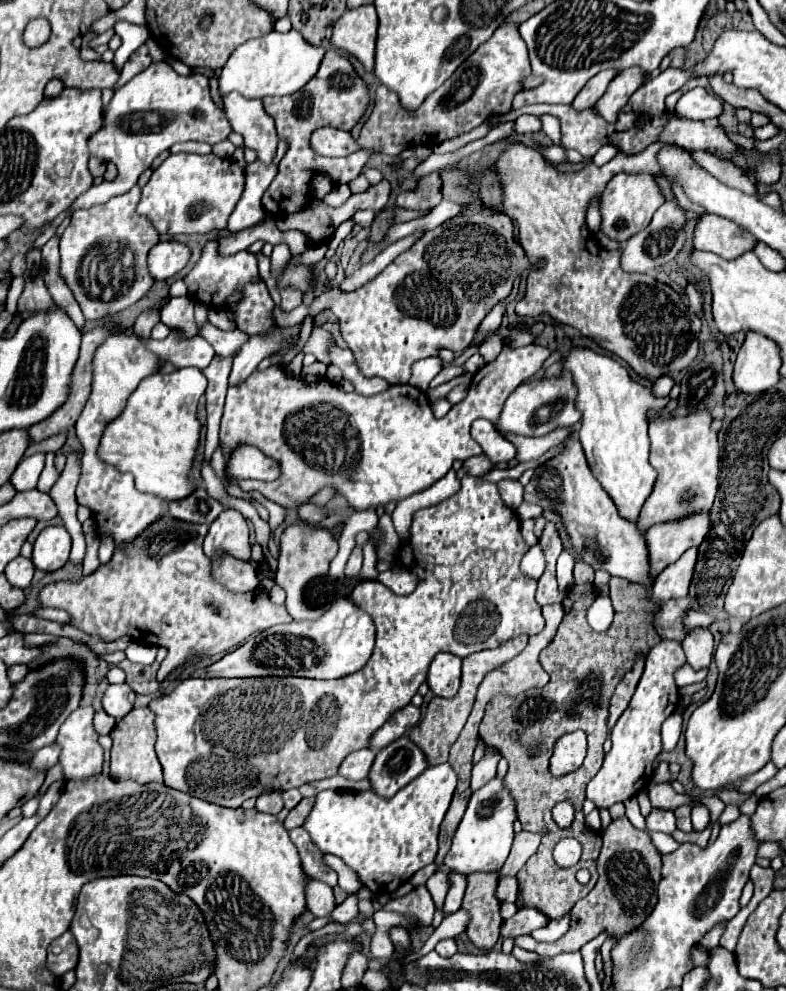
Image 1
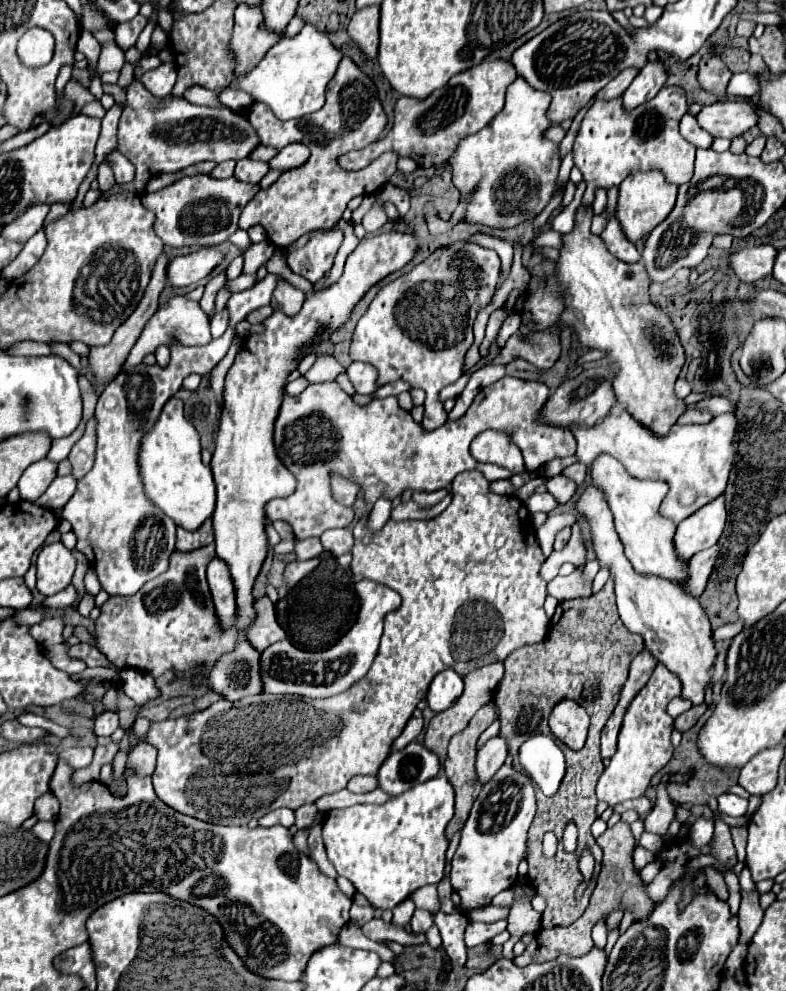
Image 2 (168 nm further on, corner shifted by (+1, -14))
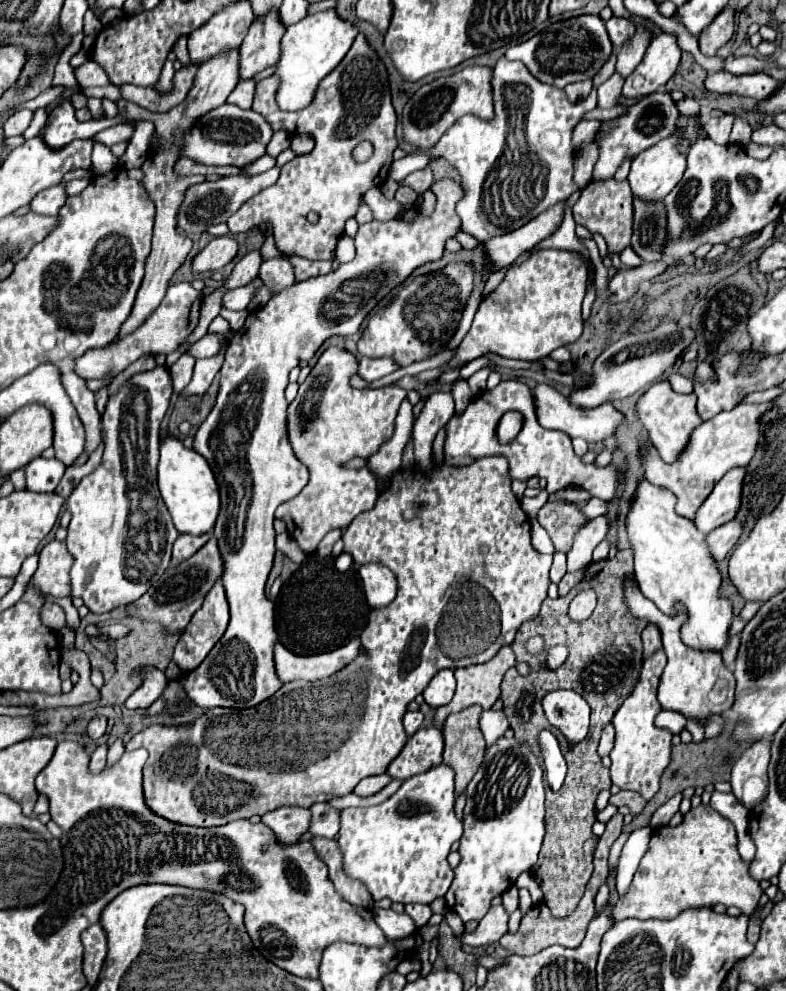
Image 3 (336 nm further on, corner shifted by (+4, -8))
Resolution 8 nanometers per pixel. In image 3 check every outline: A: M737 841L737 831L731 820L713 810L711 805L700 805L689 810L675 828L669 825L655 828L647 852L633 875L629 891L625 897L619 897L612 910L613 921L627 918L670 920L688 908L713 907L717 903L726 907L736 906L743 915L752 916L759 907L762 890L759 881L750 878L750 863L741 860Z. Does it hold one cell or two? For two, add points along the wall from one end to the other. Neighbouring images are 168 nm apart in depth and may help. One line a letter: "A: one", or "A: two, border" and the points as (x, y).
A: one

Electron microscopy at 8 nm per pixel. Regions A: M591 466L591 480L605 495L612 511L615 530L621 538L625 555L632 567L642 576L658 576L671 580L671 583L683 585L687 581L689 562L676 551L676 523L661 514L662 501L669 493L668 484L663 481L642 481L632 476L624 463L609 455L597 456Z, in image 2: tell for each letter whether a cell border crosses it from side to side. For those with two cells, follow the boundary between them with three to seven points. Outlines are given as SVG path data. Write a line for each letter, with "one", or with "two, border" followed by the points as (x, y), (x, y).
A: one

